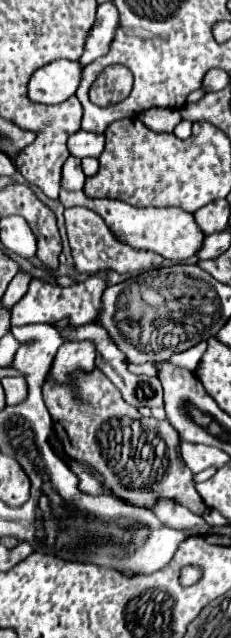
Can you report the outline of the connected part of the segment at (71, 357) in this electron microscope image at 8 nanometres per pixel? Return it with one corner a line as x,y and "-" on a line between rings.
90,340
65,341
64,346
56,354
56,360
50,370
50,378
56,382
68,382
70,372
74,370
90,372
95,368
95,358
96,344
92,344

